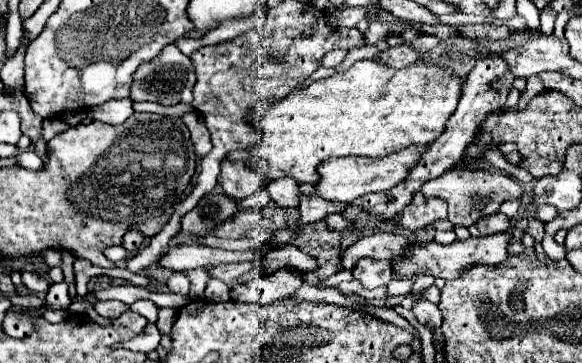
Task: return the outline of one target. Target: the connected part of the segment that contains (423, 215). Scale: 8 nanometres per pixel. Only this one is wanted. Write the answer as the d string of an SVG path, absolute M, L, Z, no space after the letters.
M416 192L410 206L404 208L404 212L400 212L400 216L396 216L396 220L398 220L398 224L402 224L408 230L420 230L438 218L446 218L446 208L448 208L448 204L444 200L426 198L420 192Z

